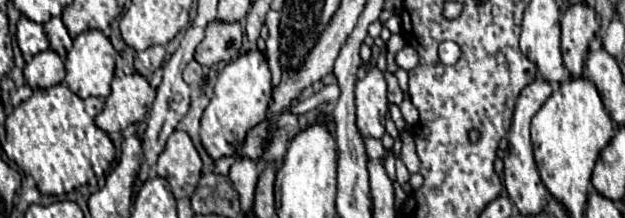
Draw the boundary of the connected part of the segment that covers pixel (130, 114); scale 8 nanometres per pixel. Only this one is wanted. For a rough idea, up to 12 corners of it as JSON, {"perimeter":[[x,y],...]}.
{"perimeter":[[139,73],[115,77],[95,125],[105,133],[143,121],[155,89]]}

